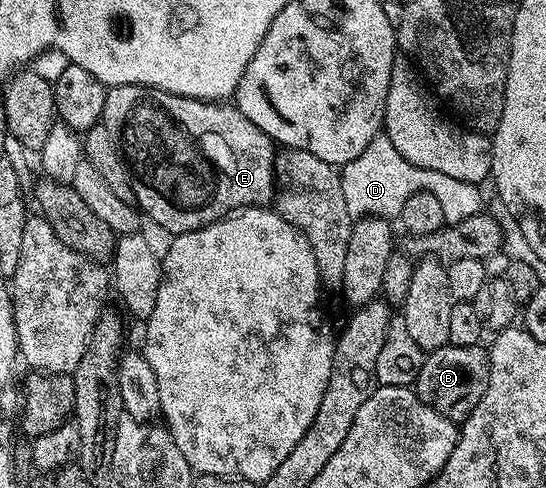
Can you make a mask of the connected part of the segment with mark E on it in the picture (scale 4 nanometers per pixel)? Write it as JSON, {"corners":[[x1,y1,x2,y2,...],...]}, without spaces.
{"corners":[[116,85,107,90,100,122,112,137,116,137,128,168,128,187,134,190,132,199,139,212,149,222,151,219,156,226,170,231,171,236,195,231,244,207,269,204,275,198,276,144,260,128,252,125,237,105,180,97,158,87]]}

